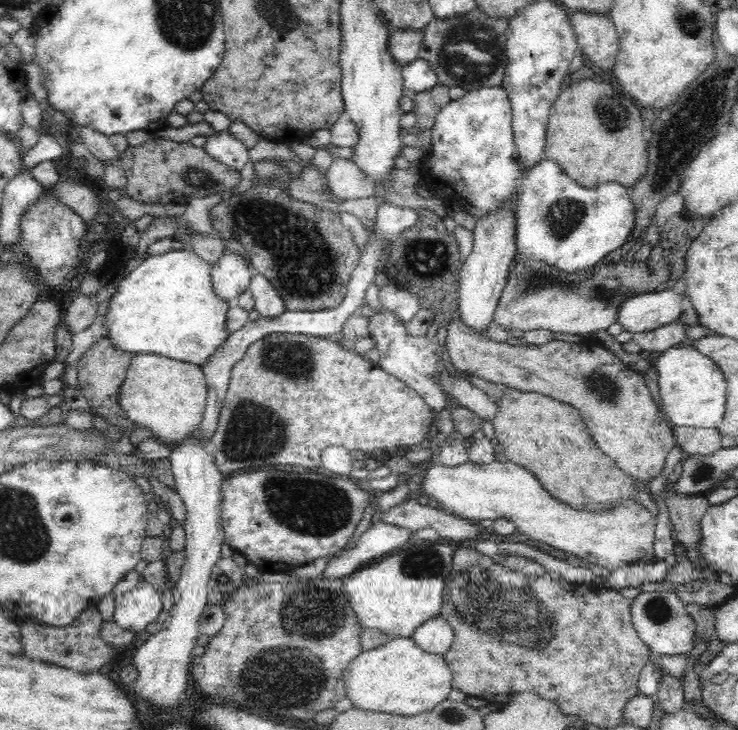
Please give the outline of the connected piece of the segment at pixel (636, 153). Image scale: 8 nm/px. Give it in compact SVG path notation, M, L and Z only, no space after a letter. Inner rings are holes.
M580 80L562 91L552 106L544 154L555 160L583 188L615 181L628 190L640 182L649 161L642 134L642 118L636 106L614 92L606 82Z

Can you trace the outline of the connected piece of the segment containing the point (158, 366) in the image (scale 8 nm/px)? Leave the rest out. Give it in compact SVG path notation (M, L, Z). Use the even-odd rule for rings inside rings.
M138 354L131 358L120 384L119 405L132 423L150 428L161 443L175 446L201 424L207 392L204 371L195 364L156 354Z

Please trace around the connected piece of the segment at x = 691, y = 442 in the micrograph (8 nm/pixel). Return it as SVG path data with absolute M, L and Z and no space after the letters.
M672 427L675 443L685 457L707 457L721 449L720 433L714 428Z

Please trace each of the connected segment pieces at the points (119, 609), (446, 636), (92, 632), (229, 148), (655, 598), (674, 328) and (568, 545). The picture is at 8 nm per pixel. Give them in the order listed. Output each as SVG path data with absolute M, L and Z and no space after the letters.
M140 581L132 590L116 596L112 621L128 632L142 632L163 614L162 591L148 581Z
M441 615L427 620L420 625L411 636L424 652L434 655L444 655L449 651L454 640L454 631L451 624Z
M96 606L85 609L84 612L67 627L45 626L44 624L32 624L31 620L15 620L20 632L22 652L30 660L48 662L54 666L64 666L68 670L76 672L90 672L98 666L104 666L112 656L114 650L109 643L100 639L100 622L102 622Z
M227 131L207 137L204 150L214 160L229 166L232 170L241 170L248 162L248 148Z
M640 592L631 600L629 609L632 626L649 650L659 655L686 655L692 649L696 625L686 612L686 606L673 592Z
M678 321L670 322L670 324L656 328L656 330L636 332L632 336L632 340L640 346L642 351L663 353L665 349L674 347L675 344L686 337L685 326Z
M468 460L460 466L433 465L426 470L418 487L457 517L471 522L511 520L517 531L526 534L529 539L608 571L656 560L653 550L656 520L646 508L634 500L600 514L596 514L596 510L588 510L586 506L580 510L572 508L556 500L527 468L510 460L496 460L490 464L474 464Z

